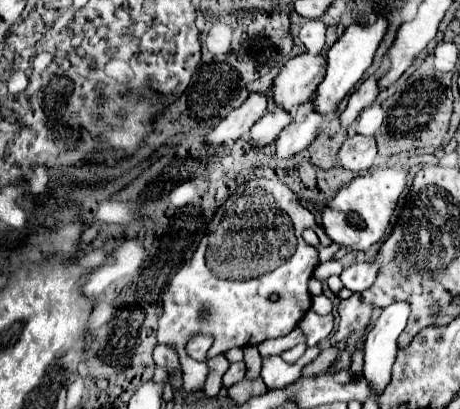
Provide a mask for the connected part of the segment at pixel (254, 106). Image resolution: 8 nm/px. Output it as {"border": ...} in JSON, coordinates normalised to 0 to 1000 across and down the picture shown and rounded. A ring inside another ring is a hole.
{"border":[[[541,227],[533,252],[515,267],[507,267],[454,330],[454,355],[485,355],[498,345],[511,345],[520,335],[533,335],[541,315],[576,281],[580,271],[580,232],[576,227]]]}

